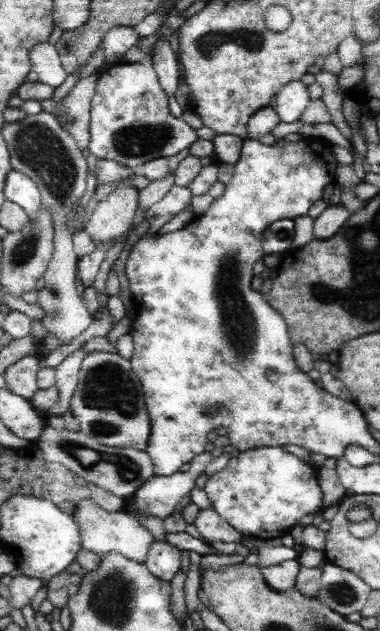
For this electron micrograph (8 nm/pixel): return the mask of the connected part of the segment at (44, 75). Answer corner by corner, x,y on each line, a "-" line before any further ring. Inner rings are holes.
49,42
35,46
29,54
32,64
31,71
37,74
37,81
46,83
52,88
60,87
66,80
66,71
63,71
62,63
56,46

